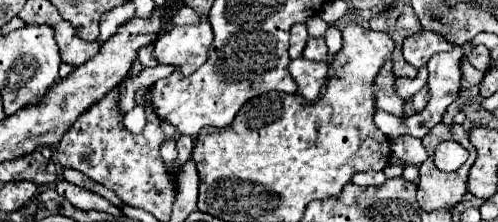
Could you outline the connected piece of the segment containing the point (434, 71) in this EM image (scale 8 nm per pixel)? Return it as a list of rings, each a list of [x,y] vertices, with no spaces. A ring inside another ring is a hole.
[[[452,49],[450,53],[436,53],[434,59],[428,61],[430,101],[428,101],[428,105],[424,107],[424,111],[420,111],[420,113],[416,113],[416,115],[400,121],[398,117],[386,113],[384,109],[376,109],[376,113],[374,113],[374,123],[376,123],[376,127],[378,127],[384,135],[388,135],[388,139],[396,139],[396,137],[400,137],[400,135],[412,135],[412,137],[422,139],[424,135],[428,135],[428,131],[432,131],[434,125],[442,123],[442,117],[444,117],[448,105],[454,103],[456,97],[458,97],[458,91],[460,91],[460,69],[458,69],[458,63],[460,63],[462,57],[464,57],[464,55],[460,55],[460,53],[454,51],[454,49]]]

